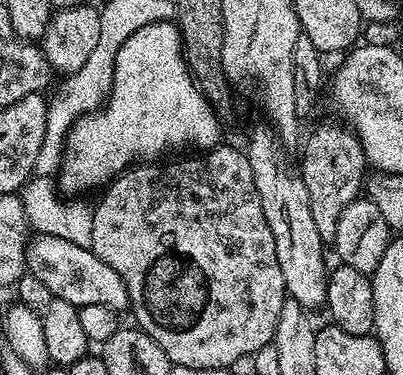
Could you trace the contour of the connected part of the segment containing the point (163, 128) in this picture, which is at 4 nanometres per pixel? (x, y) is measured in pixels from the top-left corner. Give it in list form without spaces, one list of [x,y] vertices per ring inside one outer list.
[[[173,20],[148,23],[132,32],[120,47],[115,61],[114,85],[105,104],[84,114],[71,127],[56,181],[67,194],[82,195],[85,189],[105,186],[135,162],[153,162],[169,149],[186,149],[189,145],[195,145],[198,151],[219,148],[222,129],[223,122],[218,120],[208,99],[204,99],[198,90],[190,68],[186,65],[186,56],[182,53],[182,34],[178,32],[177,24]]]

